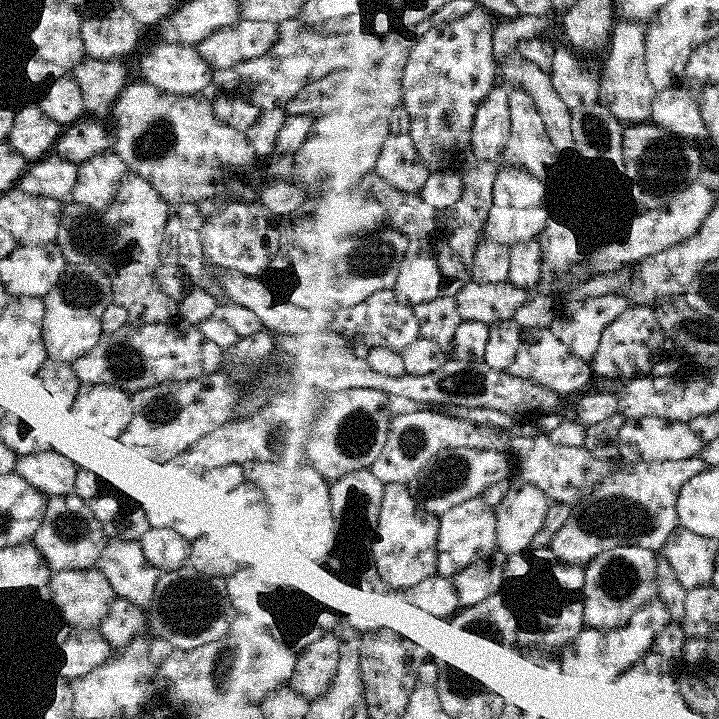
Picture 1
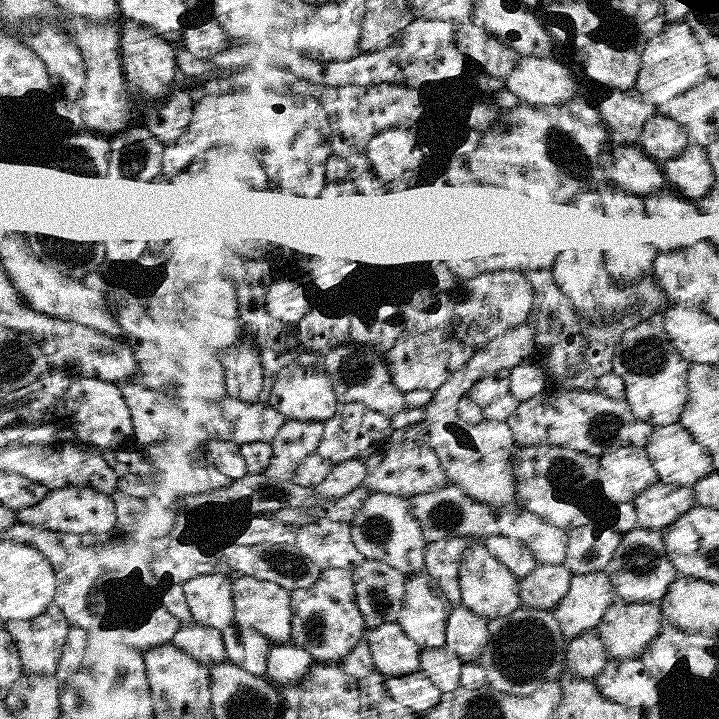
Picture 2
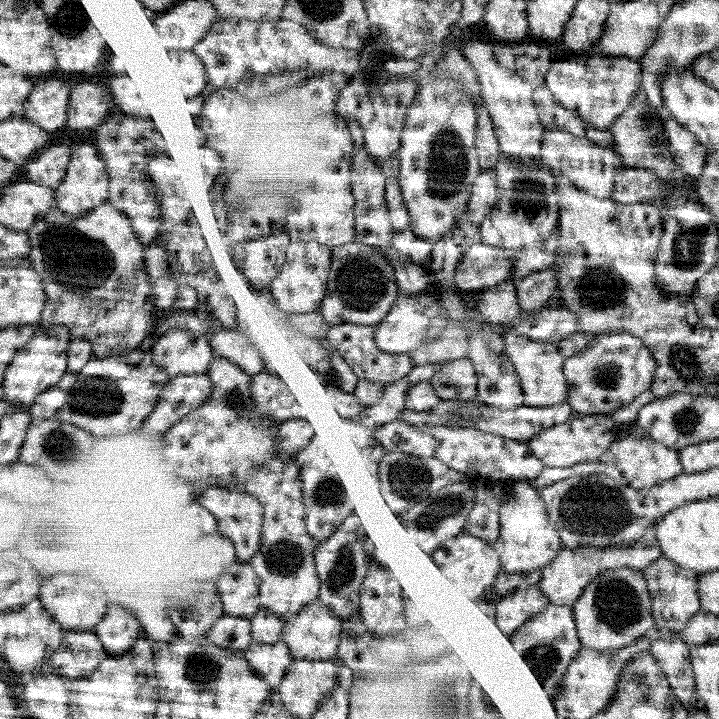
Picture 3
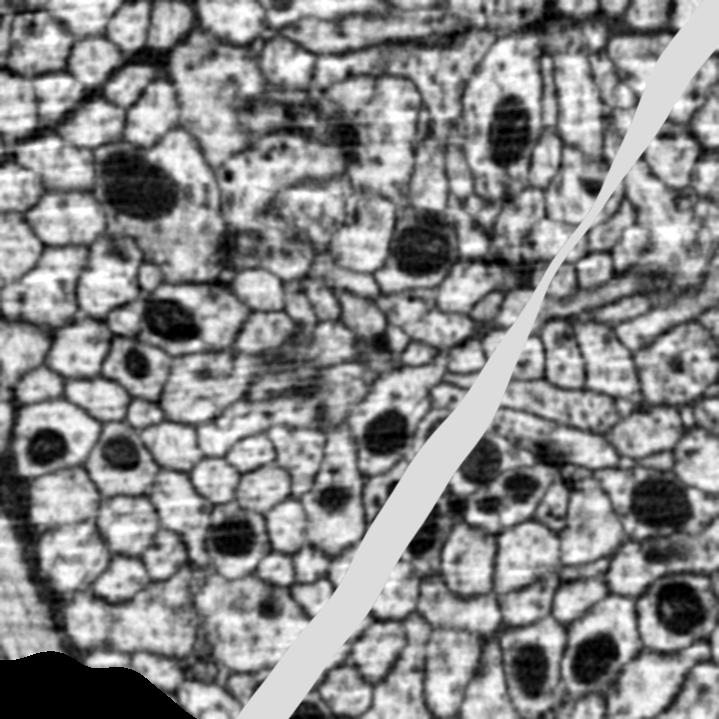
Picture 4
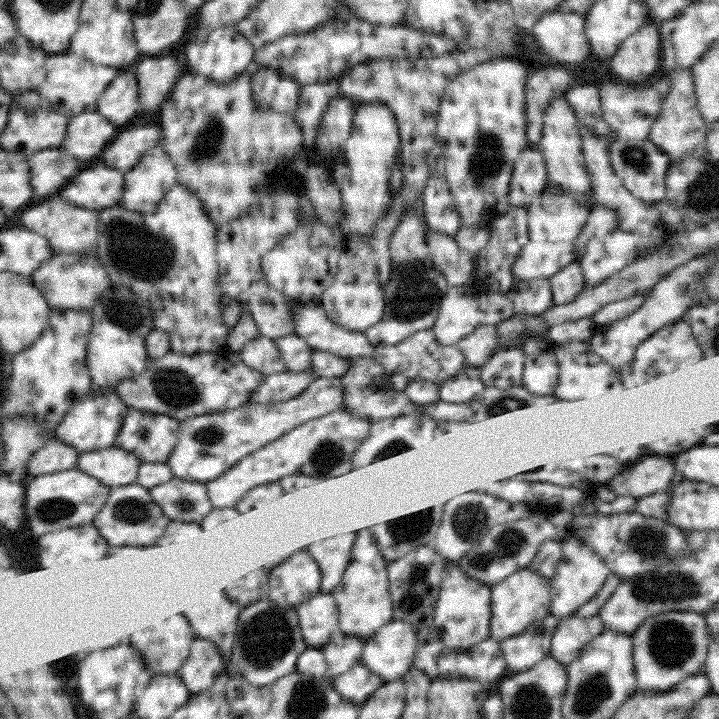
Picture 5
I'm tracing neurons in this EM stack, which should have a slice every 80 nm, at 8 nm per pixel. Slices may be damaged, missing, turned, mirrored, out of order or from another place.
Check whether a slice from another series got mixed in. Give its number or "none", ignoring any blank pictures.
none

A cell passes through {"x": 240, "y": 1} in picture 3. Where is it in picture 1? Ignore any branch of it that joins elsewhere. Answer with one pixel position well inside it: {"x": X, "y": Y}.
{"x": 278, "y": 3}

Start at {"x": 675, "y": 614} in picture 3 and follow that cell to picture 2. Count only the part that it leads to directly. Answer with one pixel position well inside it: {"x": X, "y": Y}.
{"x": 39, "y": 641}

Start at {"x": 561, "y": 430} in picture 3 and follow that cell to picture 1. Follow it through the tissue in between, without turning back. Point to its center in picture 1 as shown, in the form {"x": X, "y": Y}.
{"x": 598, "y": 406}

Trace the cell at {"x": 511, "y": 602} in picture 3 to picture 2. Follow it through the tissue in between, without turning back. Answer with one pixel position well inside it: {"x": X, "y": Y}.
{"x": 203, "y": 645}

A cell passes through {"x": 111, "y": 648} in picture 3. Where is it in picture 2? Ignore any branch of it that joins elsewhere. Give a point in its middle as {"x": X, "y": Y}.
{"x": 585, "y": 658}

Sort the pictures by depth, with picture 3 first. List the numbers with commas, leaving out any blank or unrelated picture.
3, 4, 5, 1, 2

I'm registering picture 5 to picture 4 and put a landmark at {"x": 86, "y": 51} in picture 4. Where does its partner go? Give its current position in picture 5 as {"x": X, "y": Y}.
{"x": 80, "y": 126}

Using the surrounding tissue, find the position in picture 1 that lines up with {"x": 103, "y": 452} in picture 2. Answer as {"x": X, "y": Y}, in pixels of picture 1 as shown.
{"x": 631, "y": 379}

